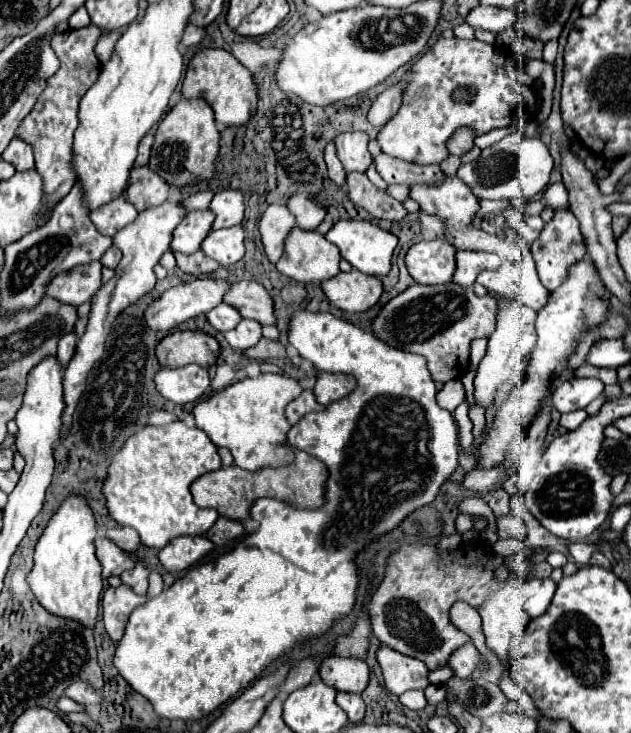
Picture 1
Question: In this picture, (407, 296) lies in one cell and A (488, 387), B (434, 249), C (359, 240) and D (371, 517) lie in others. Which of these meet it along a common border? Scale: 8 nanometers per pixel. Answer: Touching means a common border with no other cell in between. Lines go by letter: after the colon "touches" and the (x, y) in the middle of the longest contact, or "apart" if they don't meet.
A: touches (495, 317)
B: touches (434, 284)
C: apart
D: touches (406, 351)

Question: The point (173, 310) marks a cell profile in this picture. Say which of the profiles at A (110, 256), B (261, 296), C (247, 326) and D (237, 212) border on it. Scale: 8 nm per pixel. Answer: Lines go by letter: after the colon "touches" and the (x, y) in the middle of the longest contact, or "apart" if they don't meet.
A: apart
B: touches (227, 291)
C: apart
D: apart

